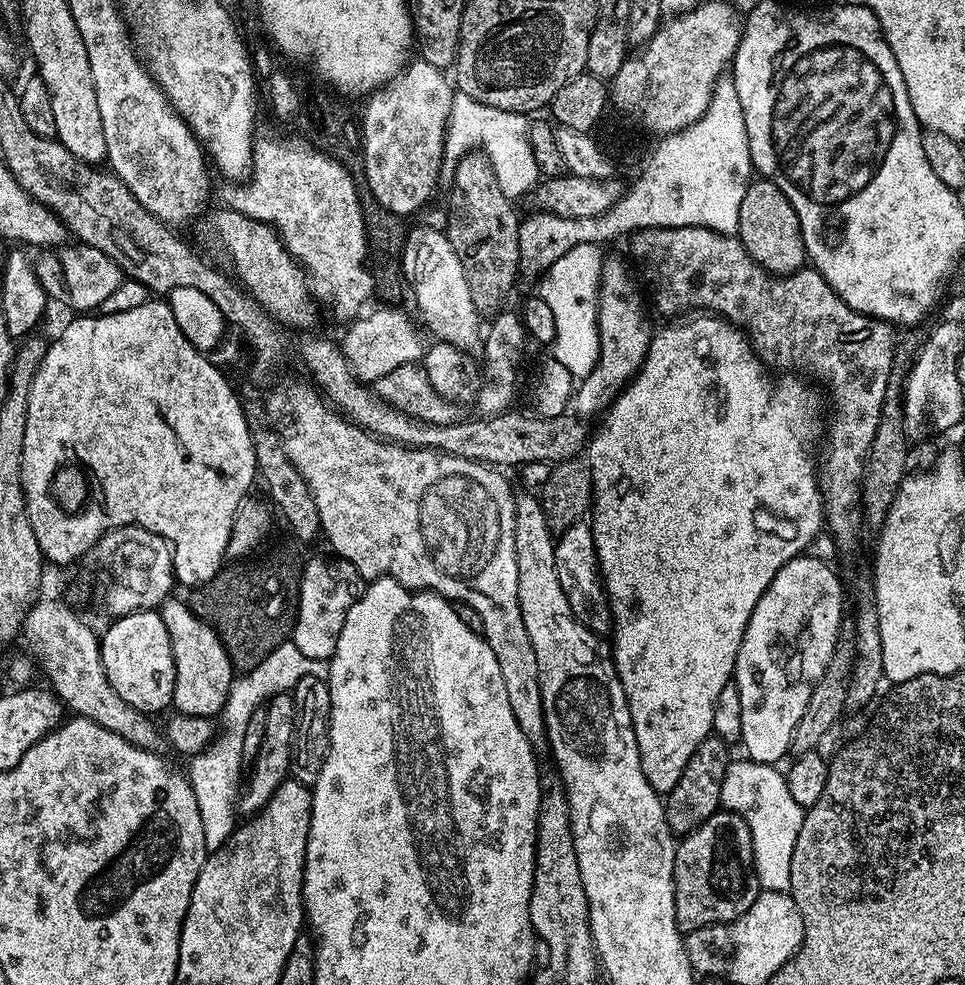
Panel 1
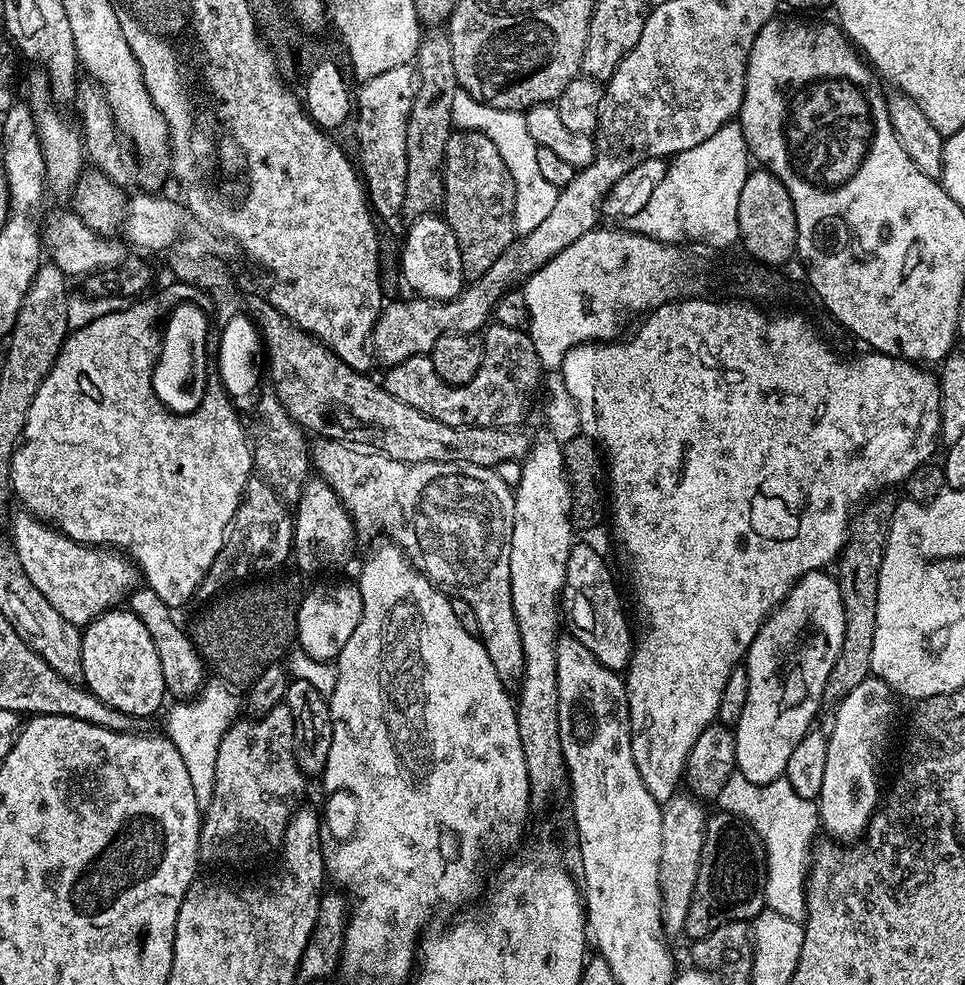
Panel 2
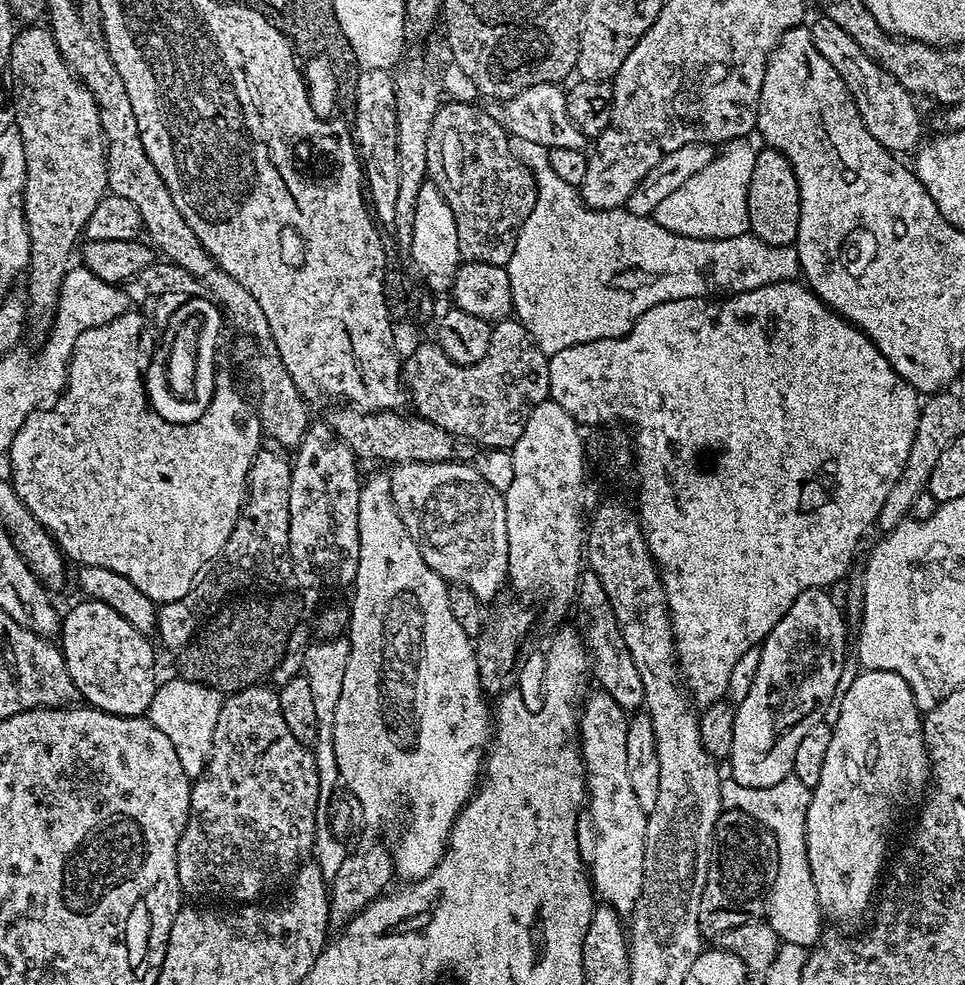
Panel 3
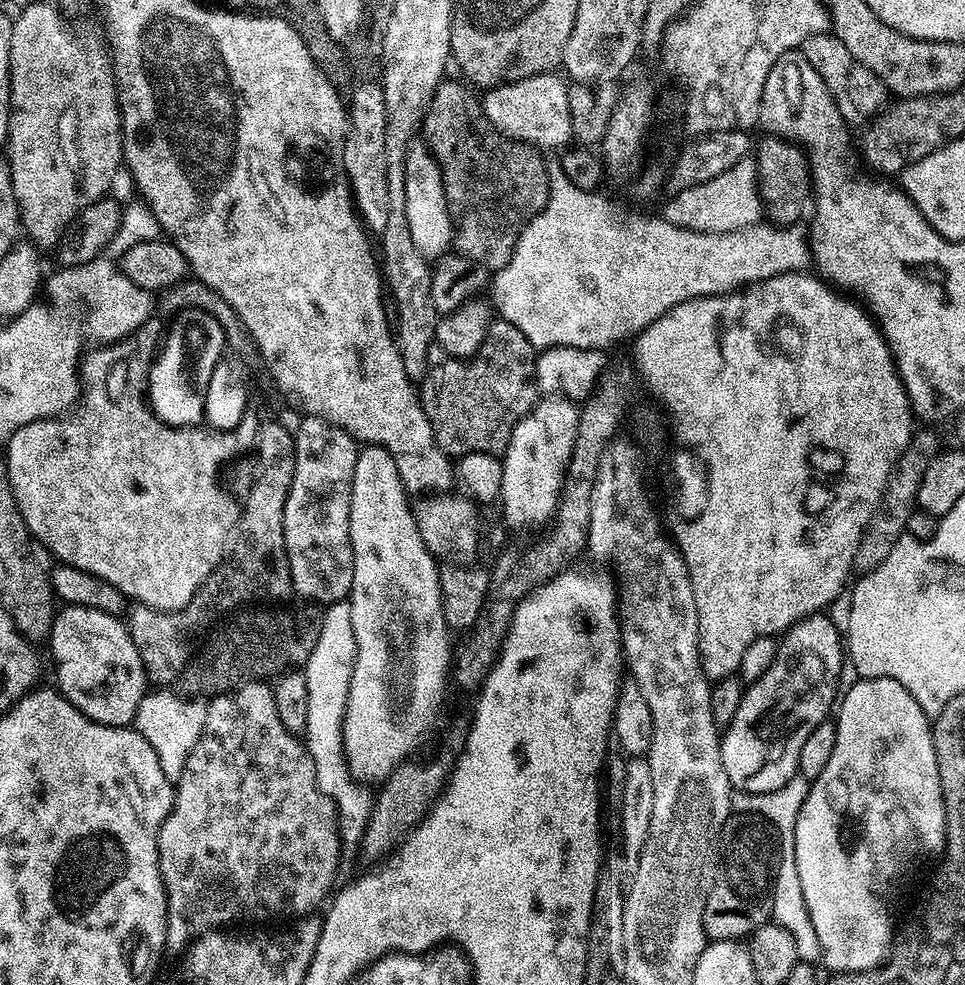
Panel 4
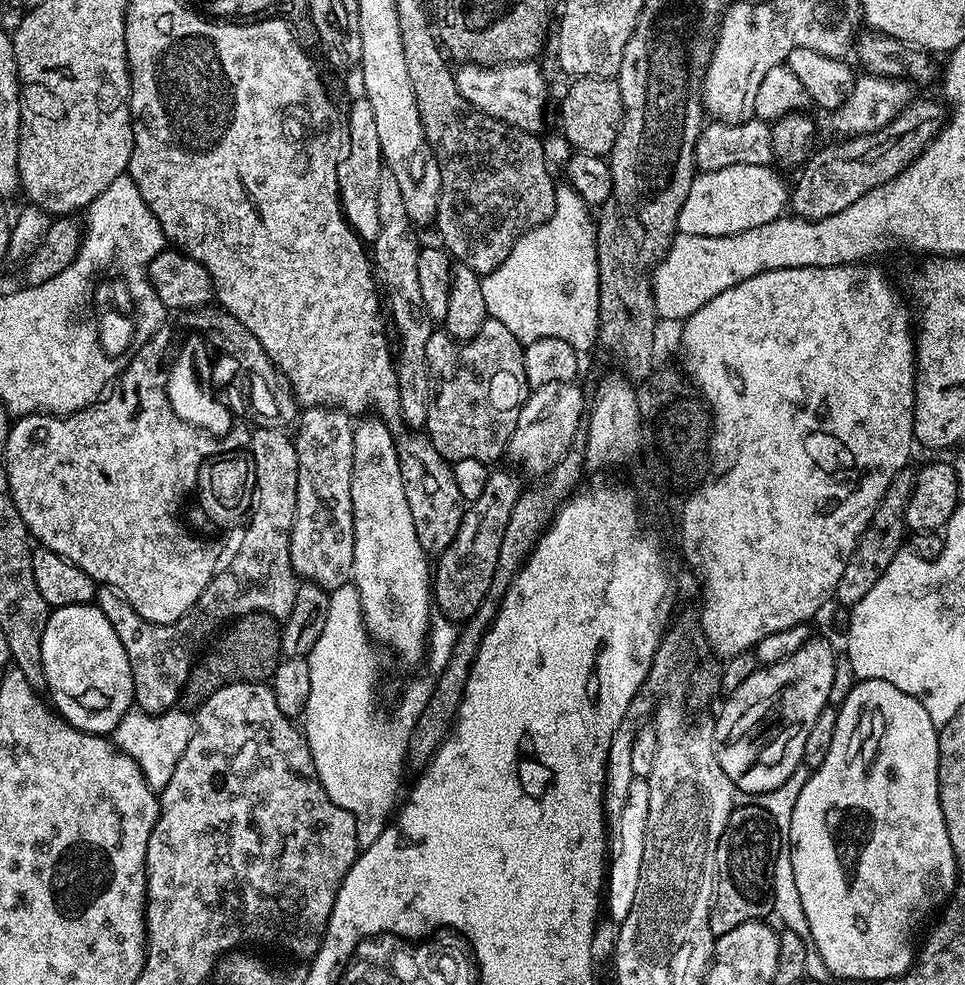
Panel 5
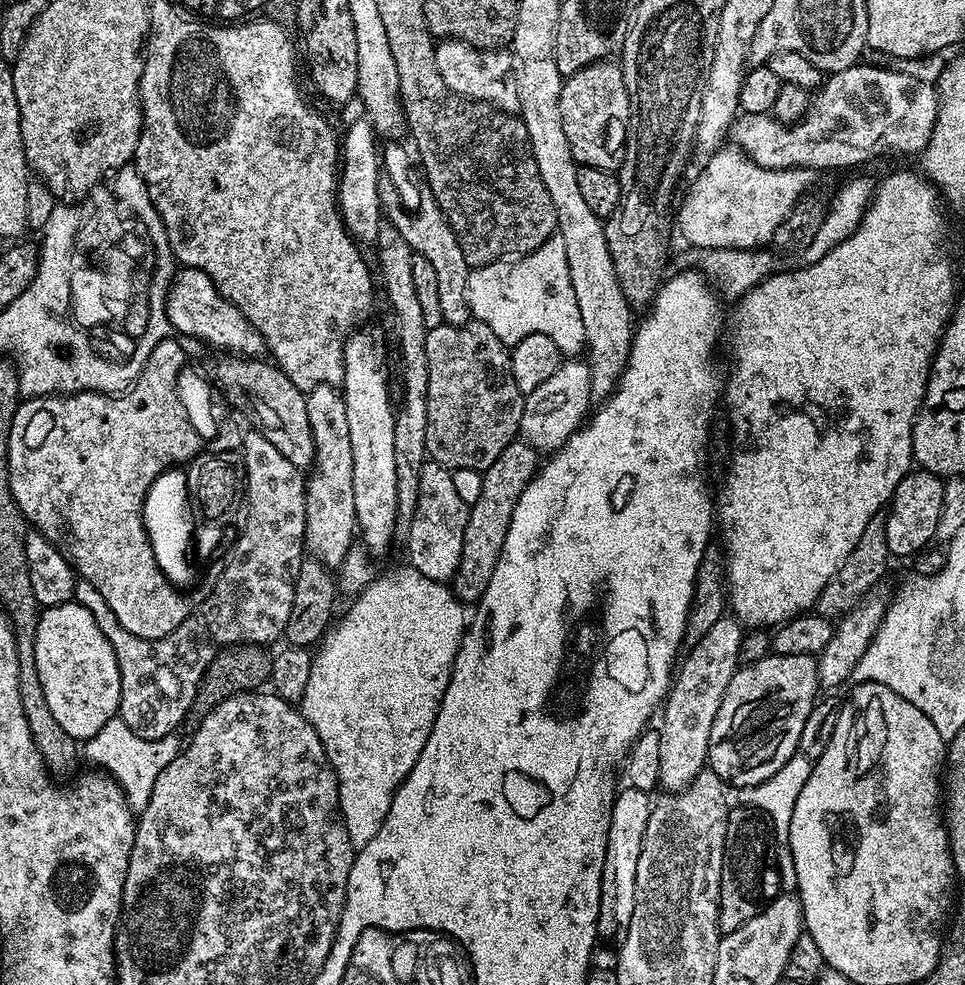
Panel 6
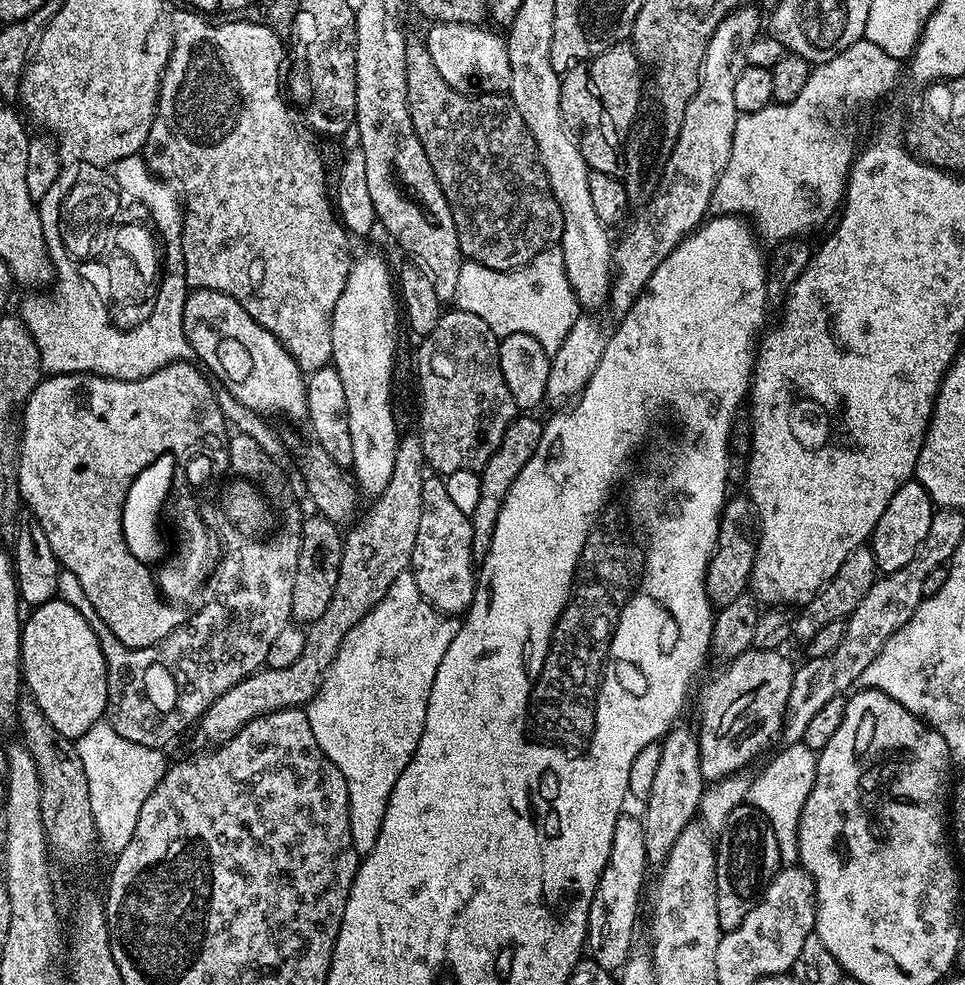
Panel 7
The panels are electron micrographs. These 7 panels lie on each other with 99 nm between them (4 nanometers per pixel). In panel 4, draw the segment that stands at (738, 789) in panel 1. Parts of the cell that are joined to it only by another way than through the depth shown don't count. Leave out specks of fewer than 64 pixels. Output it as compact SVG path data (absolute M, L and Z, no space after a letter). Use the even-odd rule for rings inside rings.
M797 774L790 778L790 782L786 782L786 786L766 794L733 791L732 810L733 813L757 812L758 815L765 816L776 827L780 865L774 882L771 919L778 926L782 926L782 930L787 930L790 938L794 938L794 946L798 946L801 961L815 965L821 959L822 953L818 933L814 930L814 922L810 920L810 914L806 908L806 898L802 896L802 881L798 878L798 866L794 860L794 826L798 818L798 810L802 810L802 802L808 797L809 787L809 780Z

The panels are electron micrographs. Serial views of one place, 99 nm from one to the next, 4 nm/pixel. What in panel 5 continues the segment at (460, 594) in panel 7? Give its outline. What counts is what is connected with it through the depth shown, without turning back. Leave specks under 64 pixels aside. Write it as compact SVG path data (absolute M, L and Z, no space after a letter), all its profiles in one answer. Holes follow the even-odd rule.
M416 430L407 434L409 436L399 437L398 440L400 473L406 490L406 502L410 502L410 514L414 518L422 550L429 554L439 554L454 542L466 508L458 490L458 482L454 482L452 464L444 460L438 450L434 450L427 435Z

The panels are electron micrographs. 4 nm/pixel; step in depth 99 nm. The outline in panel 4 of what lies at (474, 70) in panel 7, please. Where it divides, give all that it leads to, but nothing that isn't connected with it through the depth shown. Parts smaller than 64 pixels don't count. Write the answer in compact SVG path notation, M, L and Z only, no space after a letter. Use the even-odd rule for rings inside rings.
M552 72L522 78L518 82L499 84L498 87L489 88L483 93L484 113L503 136L531 144L541 150L560 150L573 139L568 89L569 85L563 84Z

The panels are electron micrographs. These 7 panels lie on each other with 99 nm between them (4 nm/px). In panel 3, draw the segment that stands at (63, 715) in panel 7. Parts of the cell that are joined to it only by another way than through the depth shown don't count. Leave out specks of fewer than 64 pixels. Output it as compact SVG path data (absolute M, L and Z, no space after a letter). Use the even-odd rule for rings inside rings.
M87 598L81 601L68 613L63 613L58 633L58 644L74 686L78 686L81 697L91 707L101 712L115 716L144 716L158 687L153 641L134 630L122 614L114 614L110 606Z

